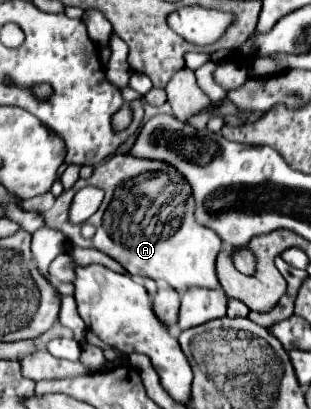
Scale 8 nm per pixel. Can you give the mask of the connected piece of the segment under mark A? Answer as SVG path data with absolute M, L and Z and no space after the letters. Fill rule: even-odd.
M114 154L106 162L98 164L94 172L96 170L98 180L78 180L70 190L64 190L60 196L46 192L30 200L18 200L18 204L26 211L40 210L40 214L46 218L46 228L62 232L72 246L96 248L108 254L110 258L118 260L132 276L146 276L156 282L162 280L180 294L190 288L220 288L214 262L222 248L222 240L212 230L200 226L194 220L194 200L190 186L172 166L158 160L142 160L128 154ZM140 164L144 164L144 174L140 174ZM84 186L96 186L104 190L104 200L100 208L88 218L88 222L96 226L96 234L90 240L82 238L80 226L68 222L70 200L74 198L74 192Z

